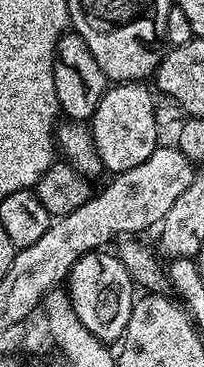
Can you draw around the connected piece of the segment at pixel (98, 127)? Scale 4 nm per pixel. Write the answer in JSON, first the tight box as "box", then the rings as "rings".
{"box":[89,81,160,172],"rings":[[[142,81],[114,83],[107,86],[104,97],[100,97],[100,105],[96,105],[89,128],[94,134],[96,153],[107,172],[136,169],[136,165],[148,161],[148,157],[152,157],[154,150],[160,146],[158,115],[154,112],[154,99],[146,86]]]}

